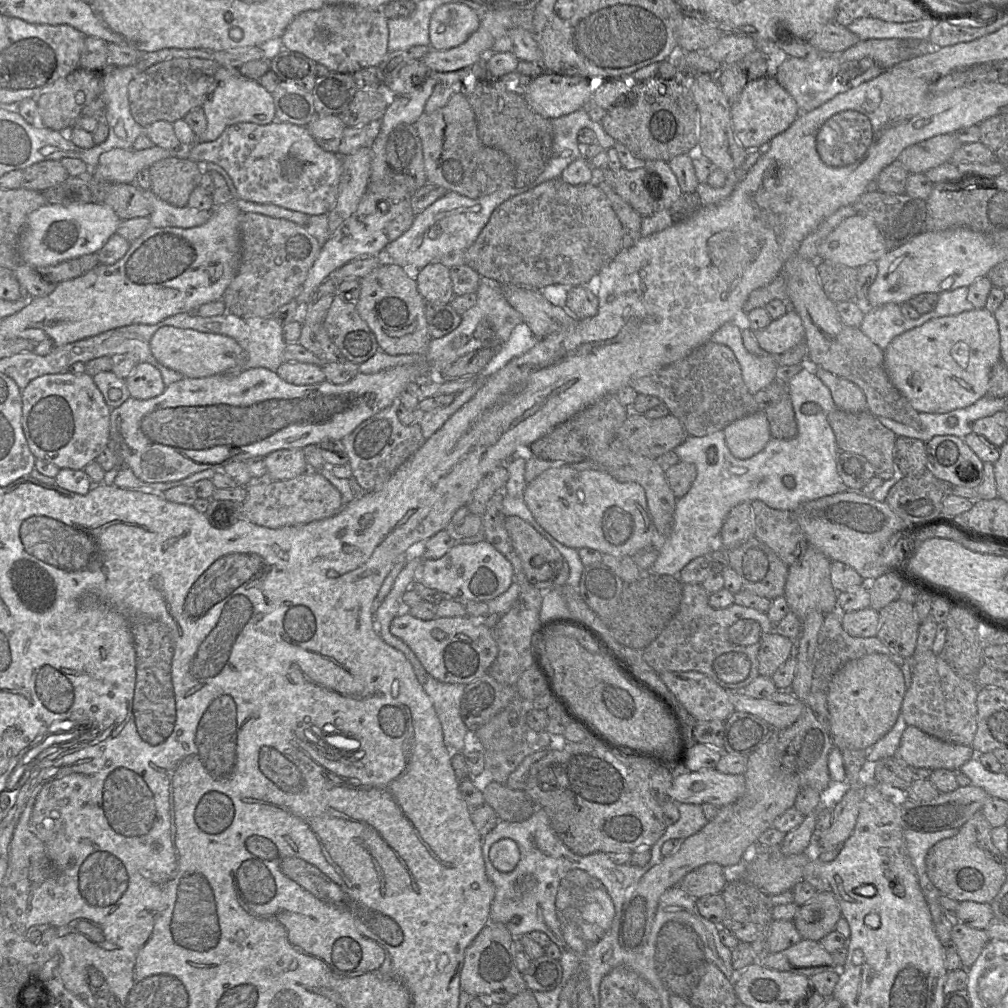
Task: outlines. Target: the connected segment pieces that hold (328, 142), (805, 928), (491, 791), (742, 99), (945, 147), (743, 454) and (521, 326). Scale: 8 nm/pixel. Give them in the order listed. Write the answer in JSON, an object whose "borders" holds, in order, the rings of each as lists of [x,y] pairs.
{"borders":[[[[316,116],[306,127],[322,149],[331,153],[338,153],[346,128],[339,116]]],[[[826,890],[817,892],[808,903],[800,906],[793,922],[802,939],[819,942],[835,930],[841,917],[836,897]]],[[[493,781],[482,793],[485,803],[493,808],[502,821],[523,822],[536,810],[524,790],[512,790],[505,784]]],[[[769,75],[748,82],[740,96],[730,103],[735,138],[746,150],[763,150],[772,138],[785,131],[801,113],[795,99],[776,77]]],[[[954,134],[934,136],[905,148],[898,161],[911,173],[925,173],[951,160],[961,143]]],[[[762,410],[733,421],[723,432],[725,444],[738,459],[750,458],[759,453],[772,438],[768,420]]],[[[521,321],[511,332],[505,344],[499,347],[487,367],[482,370],[482,378],[488,372],[496,371],[506,365],[511,359],[521,356],[529,351],[538,341],[528,325]]]]}

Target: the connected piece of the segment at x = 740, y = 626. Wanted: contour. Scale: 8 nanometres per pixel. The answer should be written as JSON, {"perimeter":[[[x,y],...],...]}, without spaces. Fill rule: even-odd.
{"perimeter":[[[683,583],[682,600],[677,614],[672,618],[672,620],[665,627],[665,629],[659,634],[659,636],[650,645],[648,645],[645,649],[642,650],[642,657],[644,661],[658,674],[672,671],[697,671],[707,675],[718,685],[720,685],[721,687],[725,688],[730,692],[741,692],[748,684],[750,684],[759,675],[758,660],[757,660],[758,651],[765,636],[773,631],[774,623],[770,621],[766,613],[758,611],[753,608],[740,606],[734,603],[724,609],[714,609],[709,605],[709,595],[710,594],[702,587],[701,584]]]}

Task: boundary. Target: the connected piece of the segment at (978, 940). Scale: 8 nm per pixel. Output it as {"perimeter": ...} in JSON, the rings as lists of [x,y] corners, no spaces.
{"perimeter":[[[954,922],[951,942],[962,962],[962,968],[971,967],[990,939],[985,930],[969,927],[961,922]]]}

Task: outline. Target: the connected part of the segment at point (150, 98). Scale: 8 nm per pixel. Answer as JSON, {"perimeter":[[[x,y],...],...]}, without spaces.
{"perimeter":[[[198,57],[174,58],[148,67],[128,84],[131,115],[142,127],[156,121],[173,123],[183,119],[188,112],[201,107],[219,67],[212,59]]]}

